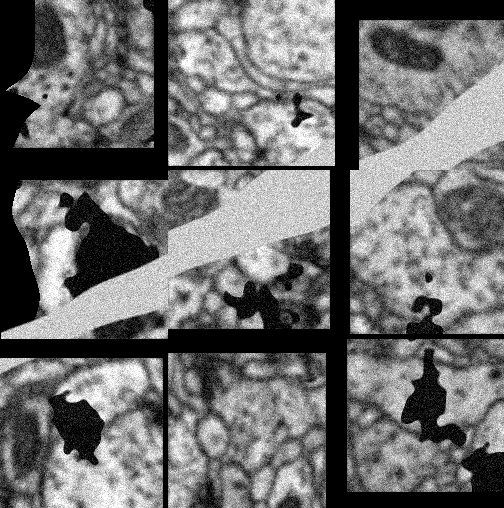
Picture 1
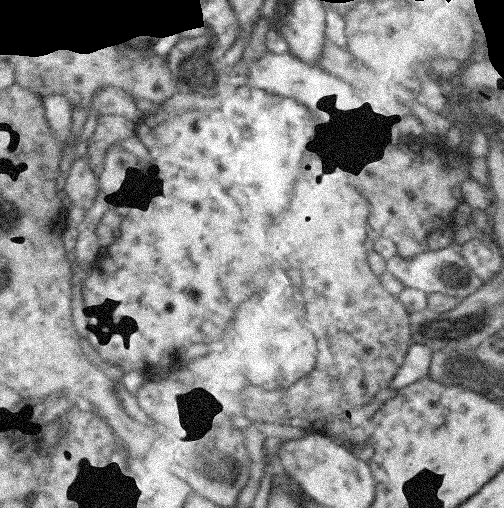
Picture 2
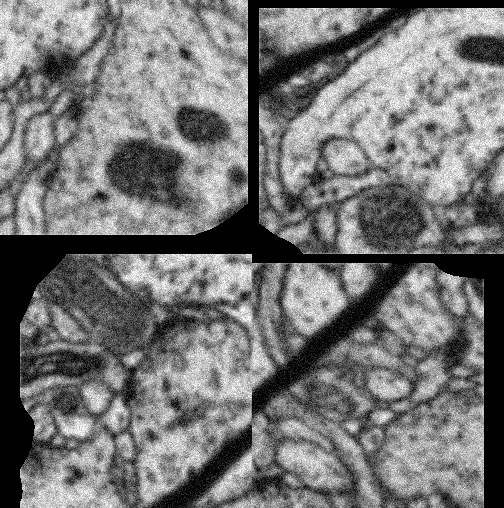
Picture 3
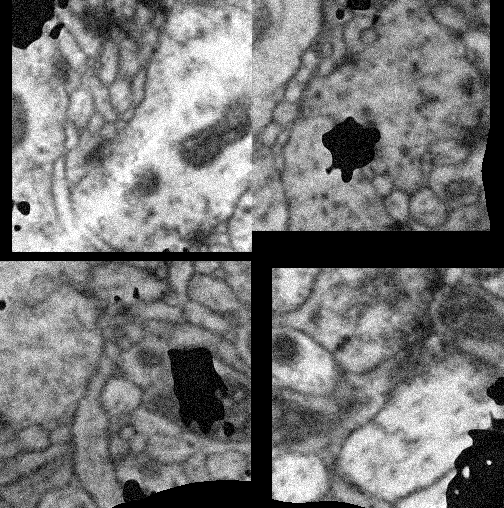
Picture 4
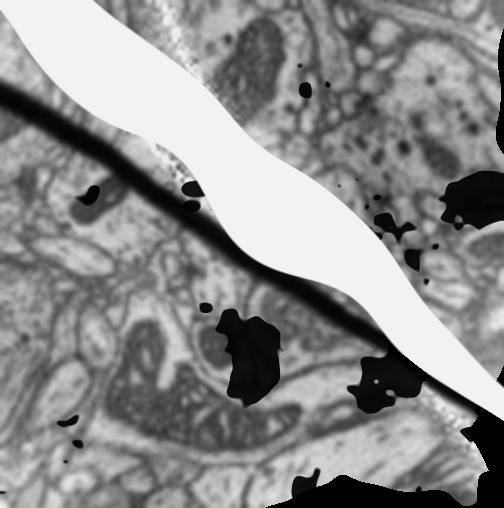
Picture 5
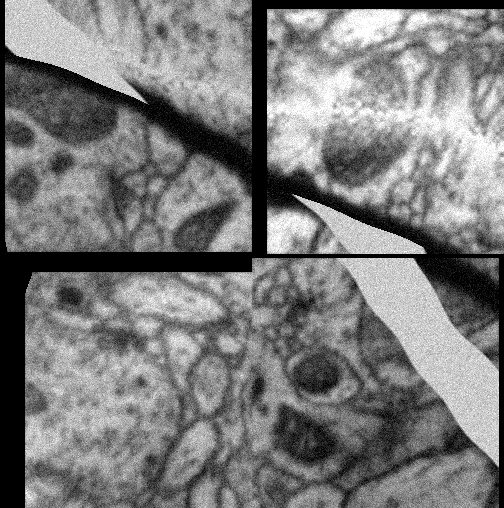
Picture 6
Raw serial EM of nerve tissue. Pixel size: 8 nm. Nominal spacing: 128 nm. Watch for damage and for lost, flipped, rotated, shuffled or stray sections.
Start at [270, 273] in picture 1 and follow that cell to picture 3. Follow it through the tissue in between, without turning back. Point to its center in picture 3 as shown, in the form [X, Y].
[321, 470]

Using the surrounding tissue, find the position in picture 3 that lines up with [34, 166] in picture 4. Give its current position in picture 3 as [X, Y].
[121, 98]

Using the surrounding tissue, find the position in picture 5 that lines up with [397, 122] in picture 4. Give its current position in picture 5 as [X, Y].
[410, 175]

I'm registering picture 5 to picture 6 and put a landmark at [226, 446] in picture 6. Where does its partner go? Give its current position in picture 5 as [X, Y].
[78, 407]

